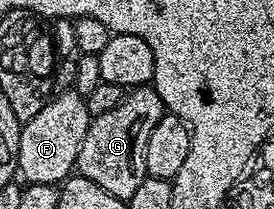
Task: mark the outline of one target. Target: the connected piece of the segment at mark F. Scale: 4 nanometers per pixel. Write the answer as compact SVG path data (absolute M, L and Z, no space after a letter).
M70 90L52 95L40 112L20 127L18 175L24 176L27 184L62 185L76 171L77 154L92 119L86 99L78 92Z

